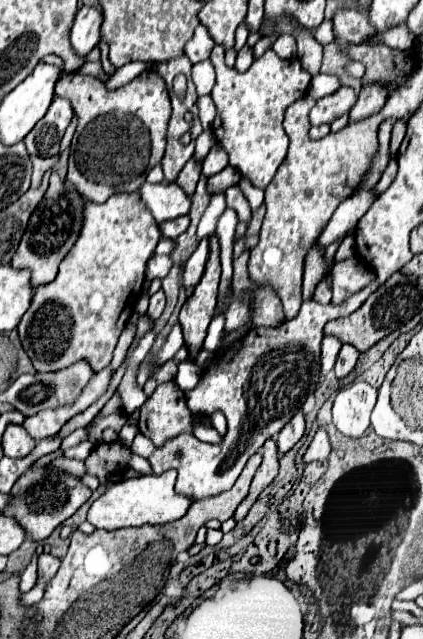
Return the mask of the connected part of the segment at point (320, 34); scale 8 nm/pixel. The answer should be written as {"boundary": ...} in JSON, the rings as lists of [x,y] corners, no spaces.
{"boundary":[[[324,20],[314,33],[315,39],[322,45],[334,41],[333,24],[331,21]]]}

